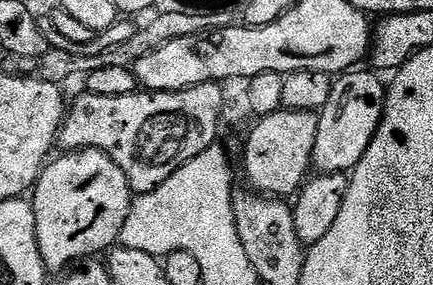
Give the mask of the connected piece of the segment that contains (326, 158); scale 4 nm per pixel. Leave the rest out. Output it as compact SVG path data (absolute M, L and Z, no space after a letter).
M347 71L335 80L328 103L318 113L318 130L314 148L313 168L319 174L349 174L364 159L368 143L376 135L382 122L382 112L386 106L387 86L377 72L358 73Z

